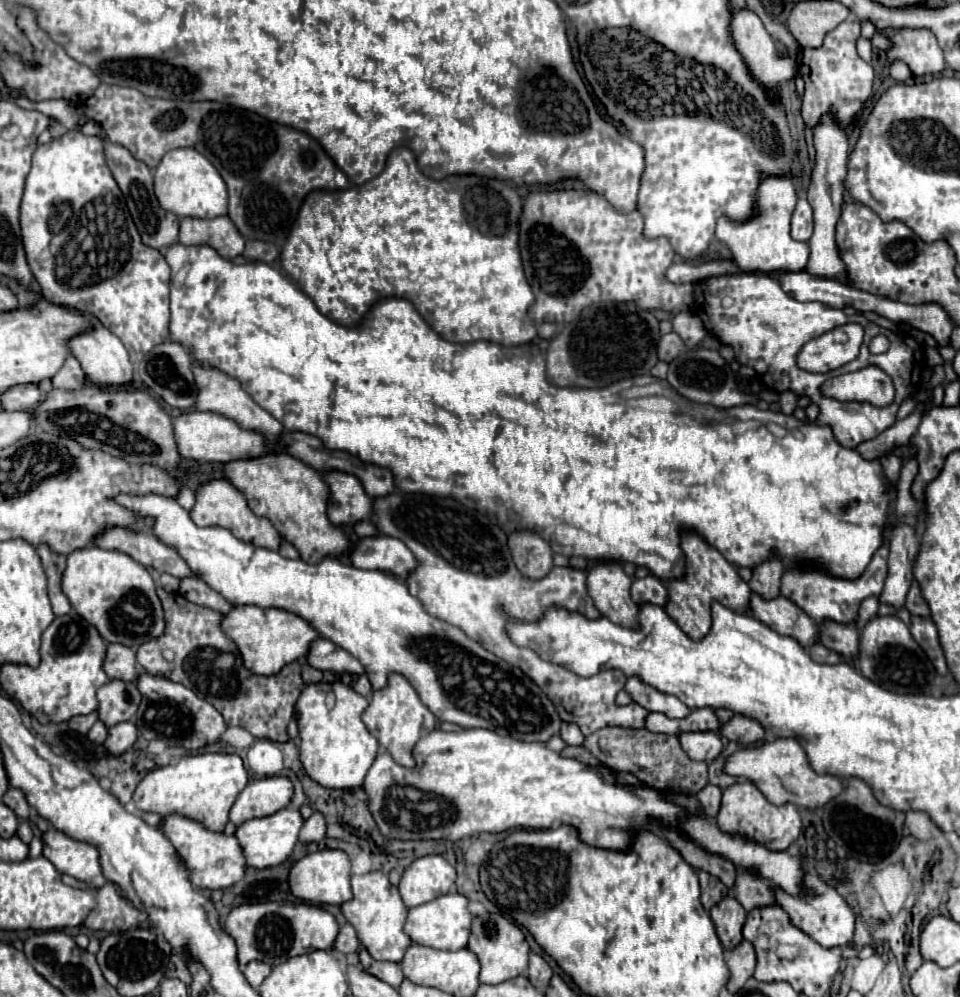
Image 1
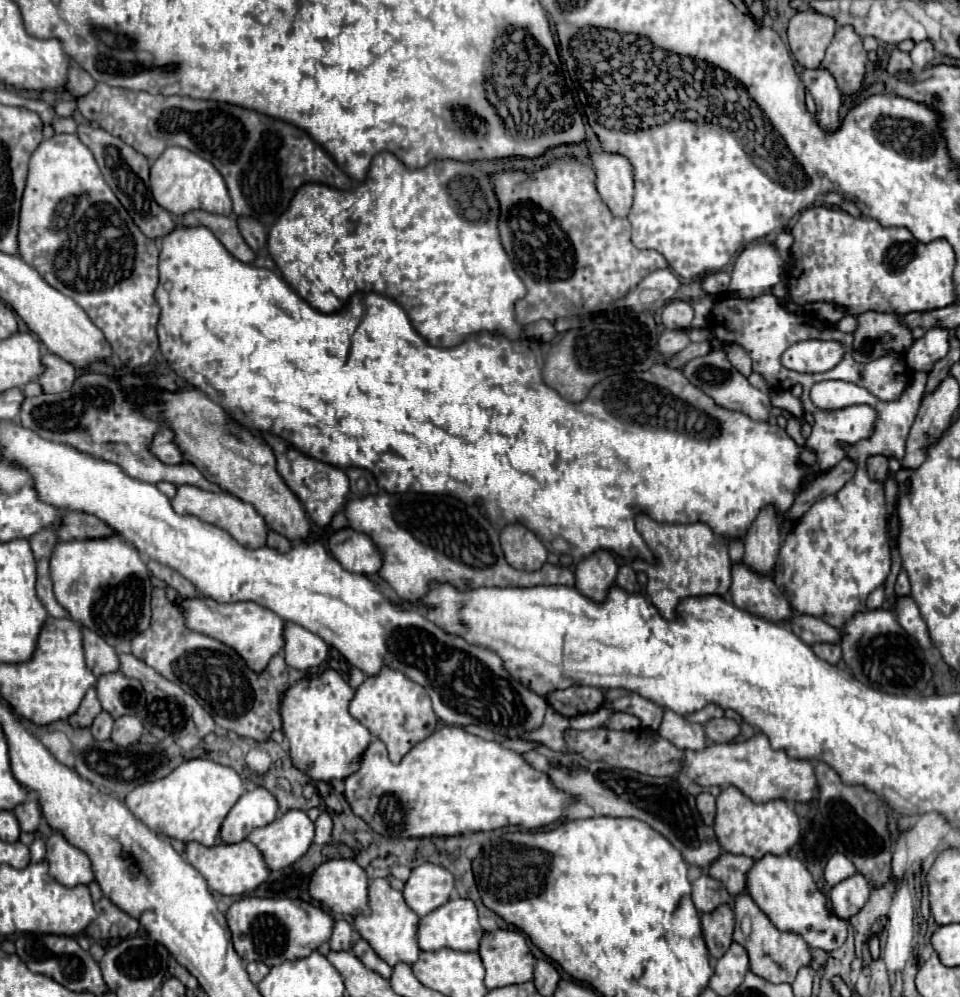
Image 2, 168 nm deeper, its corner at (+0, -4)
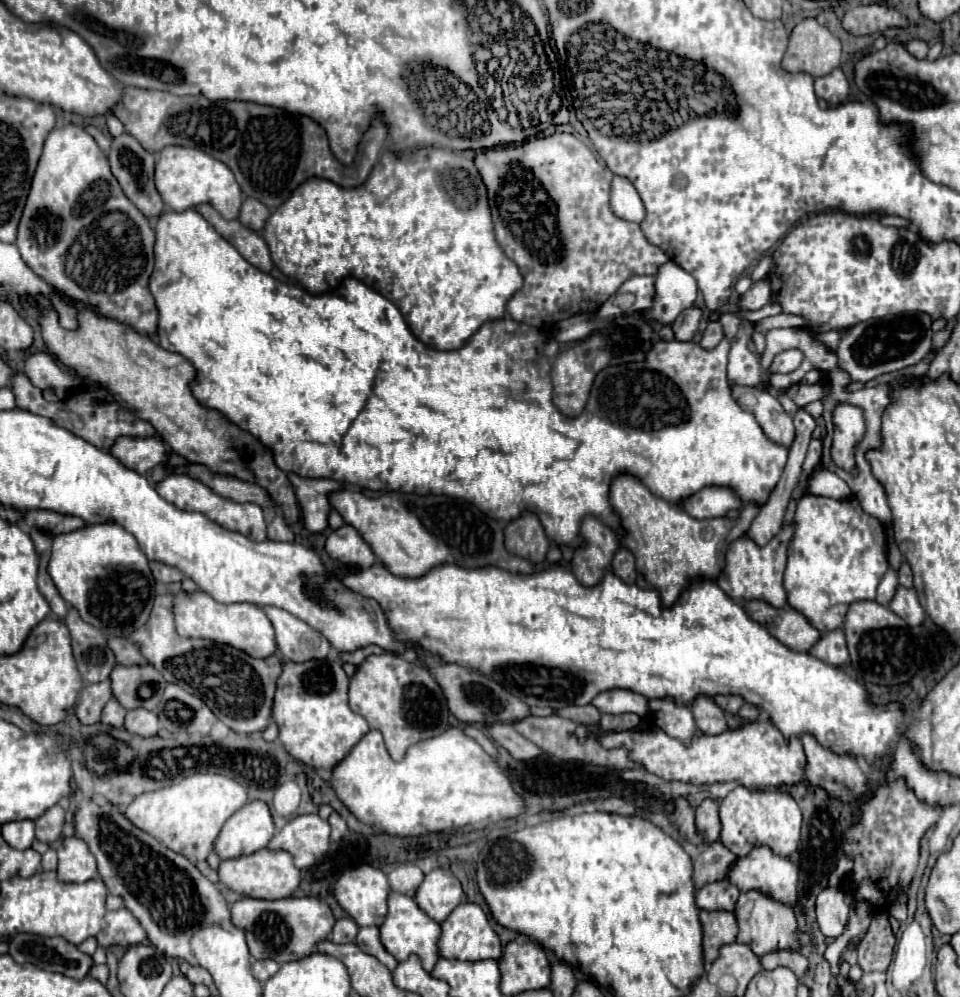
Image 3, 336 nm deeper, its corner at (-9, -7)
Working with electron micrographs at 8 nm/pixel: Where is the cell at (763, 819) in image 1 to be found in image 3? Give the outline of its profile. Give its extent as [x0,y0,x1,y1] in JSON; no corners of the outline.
[720,785,802,857]

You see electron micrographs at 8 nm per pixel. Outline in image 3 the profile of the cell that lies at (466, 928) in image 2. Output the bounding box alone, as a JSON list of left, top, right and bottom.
[440,903,502,961]

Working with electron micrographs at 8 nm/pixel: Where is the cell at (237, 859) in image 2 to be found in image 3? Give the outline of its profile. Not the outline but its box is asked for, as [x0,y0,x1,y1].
[218,849,302,901]

